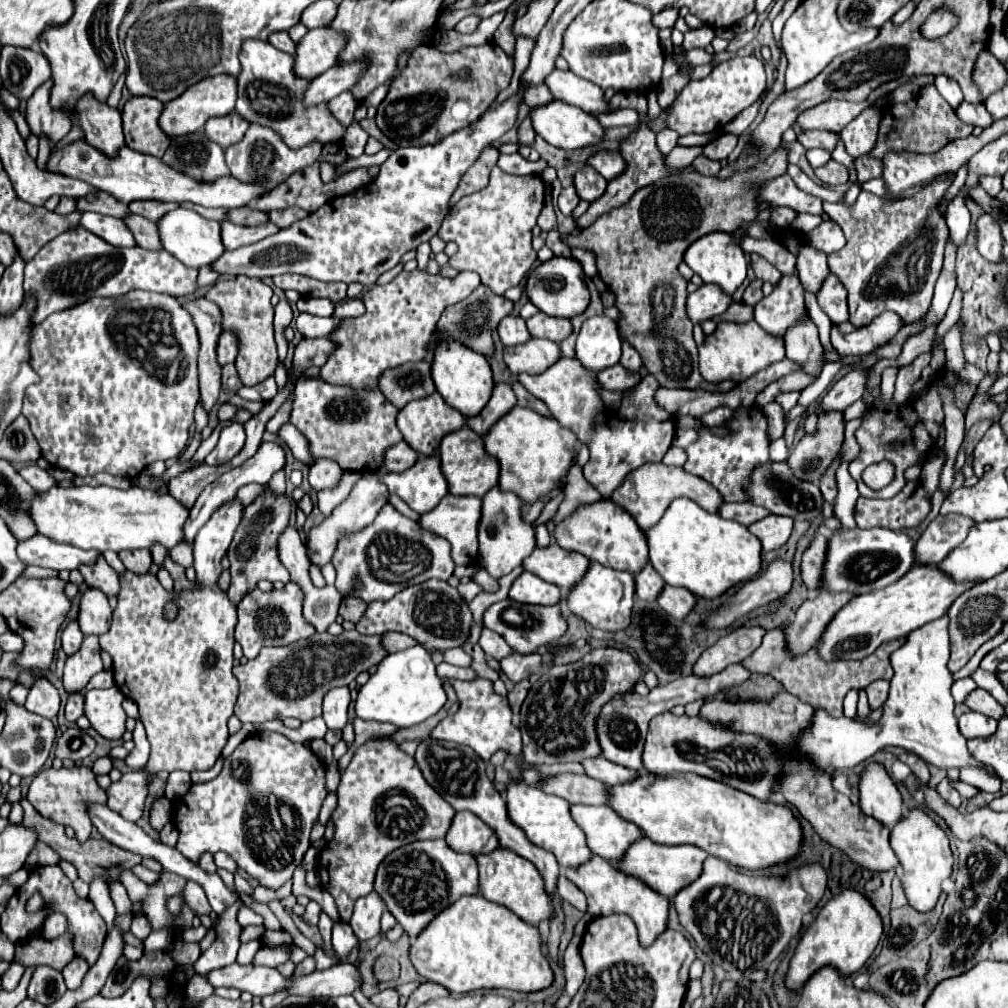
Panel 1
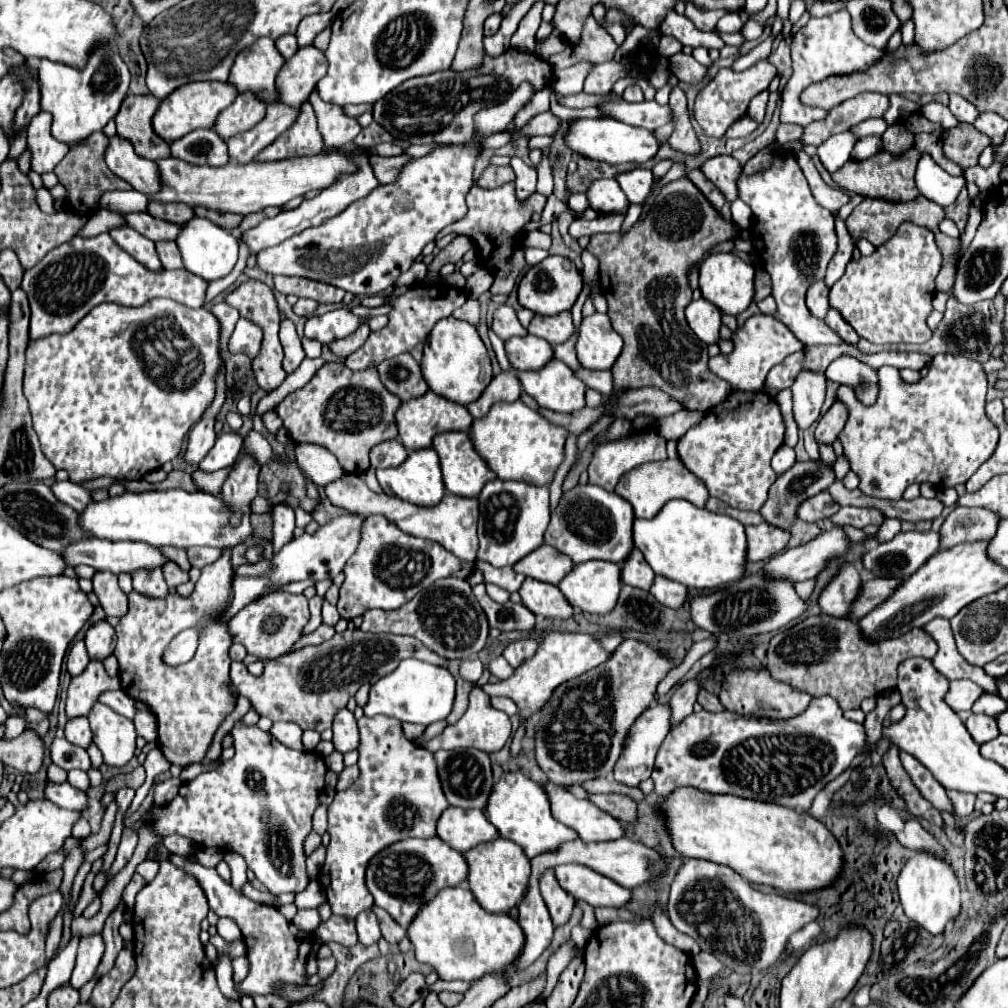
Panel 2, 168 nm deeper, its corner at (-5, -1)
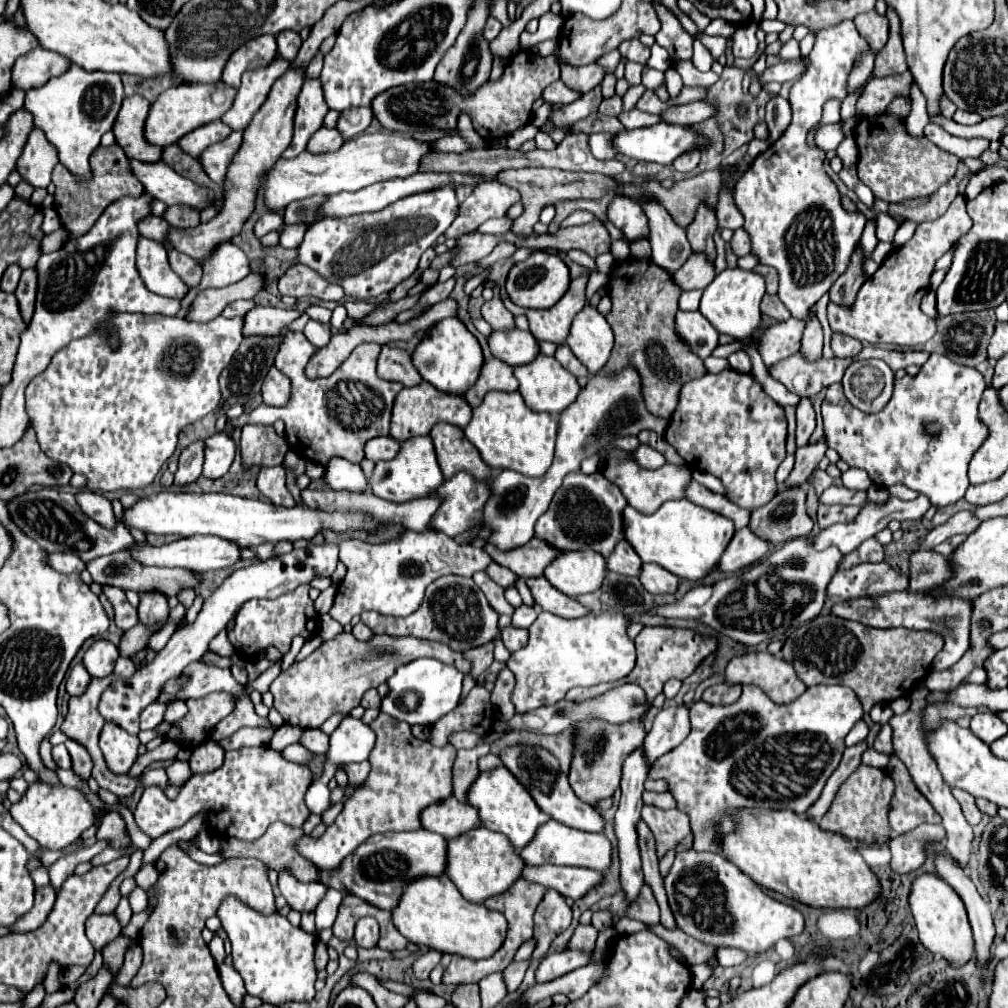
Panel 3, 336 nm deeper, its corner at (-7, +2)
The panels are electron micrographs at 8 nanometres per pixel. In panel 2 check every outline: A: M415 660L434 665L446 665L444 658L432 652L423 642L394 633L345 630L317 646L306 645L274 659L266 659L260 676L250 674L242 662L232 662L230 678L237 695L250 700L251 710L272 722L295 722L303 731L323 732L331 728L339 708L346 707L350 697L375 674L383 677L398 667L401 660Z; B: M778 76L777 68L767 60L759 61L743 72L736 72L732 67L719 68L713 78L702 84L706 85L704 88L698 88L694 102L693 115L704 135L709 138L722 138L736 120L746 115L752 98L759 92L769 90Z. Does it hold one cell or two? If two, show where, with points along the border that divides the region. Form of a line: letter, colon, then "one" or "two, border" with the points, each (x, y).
A: one
B: one

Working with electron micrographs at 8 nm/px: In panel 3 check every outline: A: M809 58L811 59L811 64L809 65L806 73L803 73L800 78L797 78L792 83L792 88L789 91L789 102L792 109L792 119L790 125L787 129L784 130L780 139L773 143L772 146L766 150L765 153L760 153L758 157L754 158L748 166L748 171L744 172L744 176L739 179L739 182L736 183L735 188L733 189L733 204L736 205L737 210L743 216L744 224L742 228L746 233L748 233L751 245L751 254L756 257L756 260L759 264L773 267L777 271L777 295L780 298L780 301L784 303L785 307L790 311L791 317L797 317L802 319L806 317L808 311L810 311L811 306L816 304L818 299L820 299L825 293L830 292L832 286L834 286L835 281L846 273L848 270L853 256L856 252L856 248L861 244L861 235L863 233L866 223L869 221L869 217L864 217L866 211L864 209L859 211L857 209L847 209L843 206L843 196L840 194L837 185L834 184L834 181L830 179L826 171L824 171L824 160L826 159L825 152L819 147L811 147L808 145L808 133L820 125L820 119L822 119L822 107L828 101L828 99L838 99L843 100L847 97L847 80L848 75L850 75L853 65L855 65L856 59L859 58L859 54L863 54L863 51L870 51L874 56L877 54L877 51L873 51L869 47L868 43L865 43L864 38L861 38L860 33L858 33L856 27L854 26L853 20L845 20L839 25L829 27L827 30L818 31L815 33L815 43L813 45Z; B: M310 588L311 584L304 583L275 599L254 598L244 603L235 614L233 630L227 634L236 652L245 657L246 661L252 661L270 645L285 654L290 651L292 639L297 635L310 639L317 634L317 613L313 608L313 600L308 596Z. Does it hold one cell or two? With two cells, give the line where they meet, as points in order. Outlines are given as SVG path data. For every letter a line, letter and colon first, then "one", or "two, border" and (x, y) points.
A: one
B: one

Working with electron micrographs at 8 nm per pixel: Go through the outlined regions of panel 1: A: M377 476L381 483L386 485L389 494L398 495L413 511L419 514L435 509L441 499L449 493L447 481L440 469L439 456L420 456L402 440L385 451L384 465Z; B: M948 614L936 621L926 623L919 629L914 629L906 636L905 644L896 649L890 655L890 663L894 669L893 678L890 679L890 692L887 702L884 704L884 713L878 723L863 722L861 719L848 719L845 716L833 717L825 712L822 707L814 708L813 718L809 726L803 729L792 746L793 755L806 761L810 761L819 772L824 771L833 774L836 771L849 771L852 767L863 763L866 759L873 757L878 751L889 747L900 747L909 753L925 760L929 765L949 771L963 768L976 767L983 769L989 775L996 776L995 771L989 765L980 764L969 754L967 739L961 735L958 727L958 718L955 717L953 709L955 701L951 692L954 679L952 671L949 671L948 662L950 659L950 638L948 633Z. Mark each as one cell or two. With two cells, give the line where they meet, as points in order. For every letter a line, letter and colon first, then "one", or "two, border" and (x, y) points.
A: two, border (419, 455), (414, 463), (403, 470), (388, 471), (381, 469)
B: one

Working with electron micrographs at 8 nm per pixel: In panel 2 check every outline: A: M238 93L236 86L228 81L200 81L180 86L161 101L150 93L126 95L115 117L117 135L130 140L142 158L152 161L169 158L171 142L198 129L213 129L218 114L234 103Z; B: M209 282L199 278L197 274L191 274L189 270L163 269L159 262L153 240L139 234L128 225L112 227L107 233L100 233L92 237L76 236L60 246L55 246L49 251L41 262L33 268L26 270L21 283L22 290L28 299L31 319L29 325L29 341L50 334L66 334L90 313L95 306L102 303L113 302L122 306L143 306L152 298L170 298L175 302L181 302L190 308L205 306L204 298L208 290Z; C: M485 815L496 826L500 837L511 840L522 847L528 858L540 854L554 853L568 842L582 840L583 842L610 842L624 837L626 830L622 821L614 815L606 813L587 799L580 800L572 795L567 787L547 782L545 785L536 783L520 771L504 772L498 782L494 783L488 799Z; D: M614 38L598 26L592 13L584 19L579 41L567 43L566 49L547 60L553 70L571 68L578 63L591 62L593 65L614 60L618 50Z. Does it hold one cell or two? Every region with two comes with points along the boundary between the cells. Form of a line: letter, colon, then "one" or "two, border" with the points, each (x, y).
A: two, border (160, 101), (151, 119), (151, 125), (158, 134), (170, 143)
B: two, border (107, 232), (125, 251), (149, 269), (162, 269)
C: two, border (545, 785), (544, 788), (548, 795), (552, 814), (568, 825), (579, 838)
D: one

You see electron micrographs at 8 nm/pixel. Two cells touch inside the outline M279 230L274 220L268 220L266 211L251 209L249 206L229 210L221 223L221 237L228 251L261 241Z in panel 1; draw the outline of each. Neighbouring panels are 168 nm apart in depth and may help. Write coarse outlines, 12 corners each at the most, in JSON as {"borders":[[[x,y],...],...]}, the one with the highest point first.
{"borders":[[[246,206],[229,210],[225,220],[255,226],[267,222],[266,211]],[[223,220],[221,237],[234,251],[280,230],[274,220],[242,226]]]}

